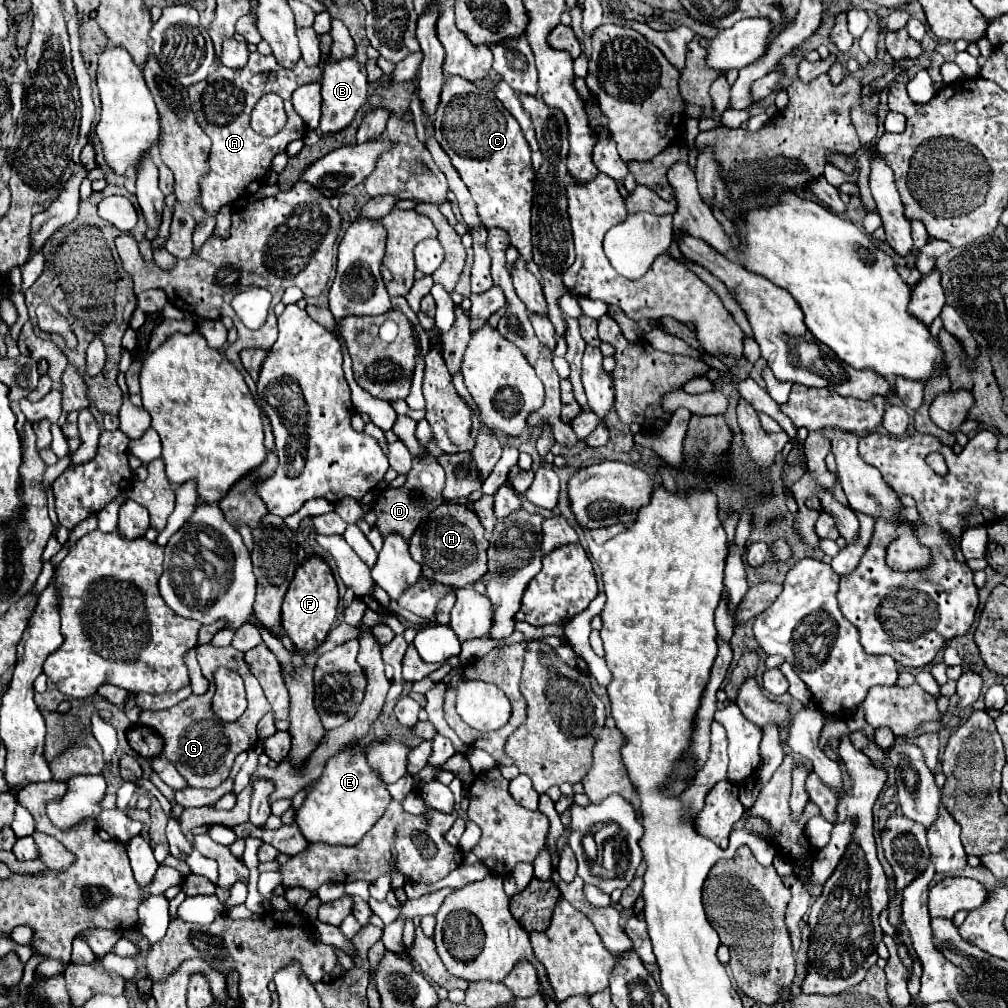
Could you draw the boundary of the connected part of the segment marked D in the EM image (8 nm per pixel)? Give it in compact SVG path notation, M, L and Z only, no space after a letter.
M428 452L414 456L412 470L406 474L404 486L398 488L398 490L380 492L376 502L374 502L374 512L378 514L376 526L378 526L380 534L384 536L384 534L390 534L390 532L398 532L408 540L414 534L420 520L426 518L436 506L440 506L444 502L444 498L442 498L444 484L446 484L444 468L436 462L434 456L428 456Z

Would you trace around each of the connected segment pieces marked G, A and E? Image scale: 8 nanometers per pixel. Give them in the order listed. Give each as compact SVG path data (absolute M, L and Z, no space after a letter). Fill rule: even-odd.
M204 644L198 646L198 662L202 668L204 678L208 678L208 682L212 684L212 672L218 666L226 666L226 668L234 668L246 686L246 698L248 698L248 708L242 714L242 718L238 718L236 722L218 722L218 718L214 718L214 714L208 710L208 702L214 694L214 686L208 688L206 694L196 696L190 694L186 700L182 700L180 704L166 708L166 710L140 710L140 724L154 728L162 740L164 740L164 750L162 756L166 756L176 770L180 772L180 776L186 780L186 784L190 788L216 788L218 784L222 784L232 770L234 758L244 752L250 750L256 742L258 742L258 734L256 734L256 724L260 722L260 718L270 712L270 702L264 696L264 690L260 686L260 682L256 680L256 676L252 676L250 666L244 660L244 654L240 654L238 650L234 650L232 646L226 648L216 648L212 644Z
M258 52L250 54L250 60L240 70L232 70L228 66L214 64L208 78L202 82L196 82L190 86L188 96L192 102L192 112L200 124L200 128L210 136L212 150L208 156L208 168L210 172L204 174L200 180L202 190L202 206L208 212L218 212L222 206L236 202L240 198L248 198L258 192L266 172L270 170L272 158L276 154L282 154L286 146L292 140L302 140L306 134L306 124L300 118L300 114L292 106L292 94L296 88L314 84L322 80L322 68L320 66L306 66L300 58L294 68L282 68L276 58L262 56ZM268 92L278 94L284 100L288 122L274 138L260 138L250 128L250 112L254 104Z
M336 756L328 760L318 786L306 796L304 804L296 812L296 824L308 842L352 846L378 822L390 800L386 786L376 778L376 772L372 772L364 756Z

